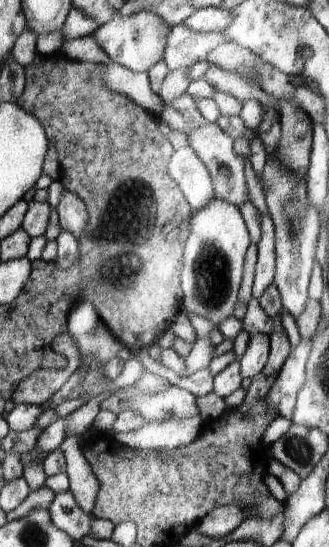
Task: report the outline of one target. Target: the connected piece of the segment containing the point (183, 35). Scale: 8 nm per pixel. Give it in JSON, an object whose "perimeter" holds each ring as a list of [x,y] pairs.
{"perimeter":[[[179,24],[173,26],[168,33],[168,43],[162,61],[167,64],[169,71],[192,68],[196,63],[207,60],[208,53],[225,42],[222,32],[196,33]]]}

